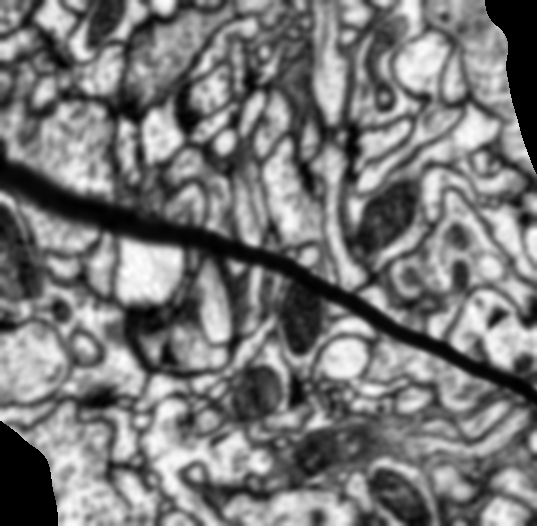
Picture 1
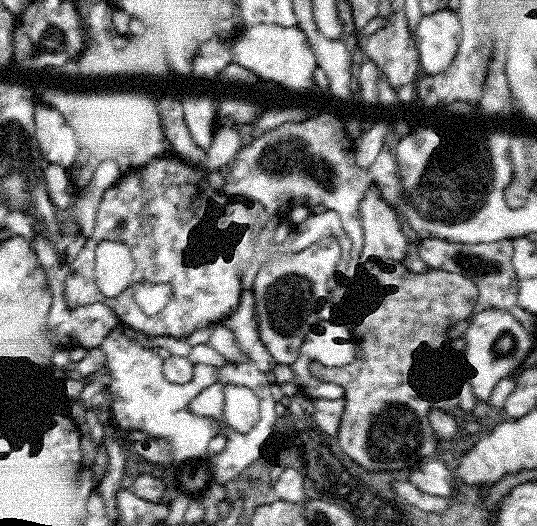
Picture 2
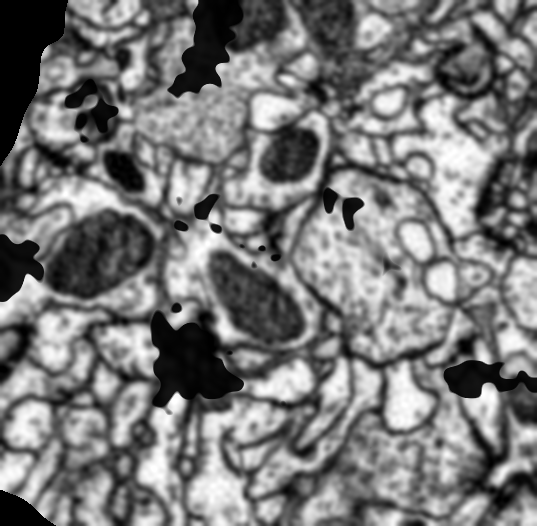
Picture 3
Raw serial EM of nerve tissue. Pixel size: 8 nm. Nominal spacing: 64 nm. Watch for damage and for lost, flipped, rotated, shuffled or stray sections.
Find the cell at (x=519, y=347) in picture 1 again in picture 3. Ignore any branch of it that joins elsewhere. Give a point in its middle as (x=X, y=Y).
(x=125, y=65)

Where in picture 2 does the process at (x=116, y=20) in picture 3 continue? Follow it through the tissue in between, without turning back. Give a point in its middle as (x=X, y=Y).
(x=526, y=397)

